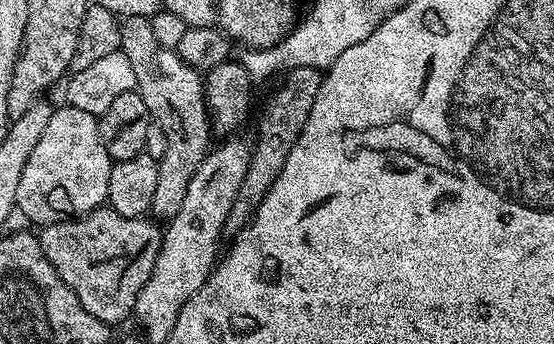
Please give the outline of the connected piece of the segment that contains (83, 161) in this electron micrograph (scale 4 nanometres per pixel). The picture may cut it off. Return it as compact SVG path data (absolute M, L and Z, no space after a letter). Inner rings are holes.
M65 104L63 108L53 108L50 123L46 123L46 131L42 131L42 139L38 139L30 159L26 159L22 180L18 182L16 209L26 220L37 221L37 226L40 227L61 219L83 217L85 213L92 213L95 209L101 208L108 199L110 171L114 162L106 147L102 147L97 114L78 111L78 107L69 104Z

